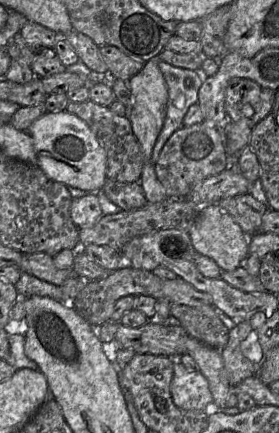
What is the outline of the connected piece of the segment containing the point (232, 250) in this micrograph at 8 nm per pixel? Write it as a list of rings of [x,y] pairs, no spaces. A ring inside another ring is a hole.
[[[218,204],[197,207],[199,207],[198,214],[188,230],[195,252],[213,259],[222,271],[232,271],[243,266],[243,261],[249,254],[249,236]]]

